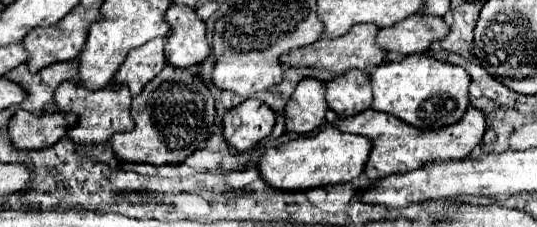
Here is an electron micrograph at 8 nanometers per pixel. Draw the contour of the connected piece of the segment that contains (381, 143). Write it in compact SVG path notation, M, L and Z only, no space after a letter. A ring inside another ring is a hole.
M469 105L463 121L447 125L447 129L415 129L405 121L399 121L397 117L379 113L375 109L367 109L359 115L337 119L335 125L345 133L365 135L373 141L373 149L365 165L365 175L373 181L379 181L379 177L389 177L391 173L409 173L411 169L421 169L425 163L435 159L467 157L473 151L473 147L477 147L483 139L483 133L487 129L487 115L485 111Z

